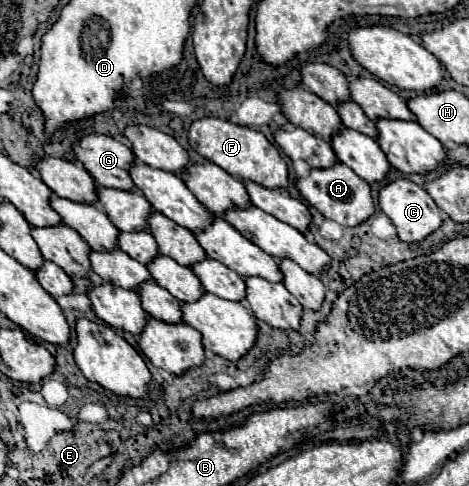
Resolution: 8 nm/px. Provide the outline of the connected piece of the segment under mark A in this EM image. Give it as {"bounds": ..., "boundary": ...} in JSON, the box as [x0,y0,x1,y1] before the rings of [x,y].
{"bounds":[298,162,374,226],"boundary":[[[338,162],[332,168],[312,170],[310,176],[298,180],[298,190],[316,210],[320,210],[326,218],[330,218],[342,226],[358,226],[374,214],[370,184],[366,180],[362,180],[352,168],[348,168],[342,162]]]}

